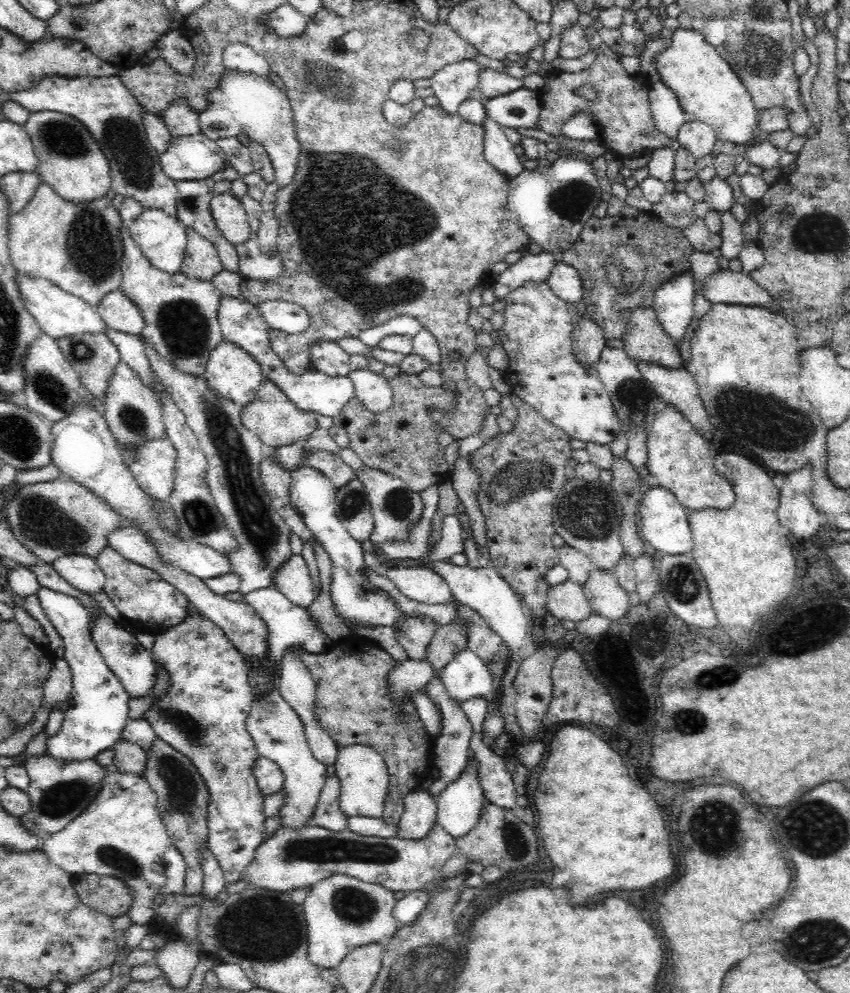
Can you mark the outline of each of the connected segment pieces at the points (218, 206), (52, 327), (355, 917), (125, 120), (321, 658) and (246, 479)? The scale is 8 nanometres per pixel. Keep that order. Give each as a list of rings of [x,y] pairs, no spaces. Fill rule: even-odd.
[[[230,191],[213,196],[209,207],[216,231],[228,242],[236,246],[251,237],[251,226],[247,221],[247,212],[241,201],[234,198]]]
[[[18,272],[15,277],[26,308],[36,319],[42,332],[53,340],[58,342],[58,340],[64,340],[64,338],[74,338],[74,336],[84,336],[84,334],[108,336],[109,328],[100,314],[98,314],[97,307],[84,302],[84,300],[73,294],[64,292],[60,287],[42,278],[32,279],[24,277],[22,273]]]
[[[336,874],[314,884],[302,905],[310,962],[320,969],[335,969],[353,949],[372,942],[388,942],[397,930],[396,921],[390,915],[395,902],[391,890],[346,874]]]
[[[48,75],[34,83],[28,90],[8,93],[2,92],[2,96],[10,96],[10,101],[17,102],[32,113],[42,110],[69,114],[77,118],[90,131],[92,138],[96,140],[105,157],[109,160],[111,168],[111,190],[123,197],[130,197],[138,201],[145,209],[158,209],[178,219],[177,188],[176,181],[168,178],[162,167],[160,167],[160,153],[149,143],[144,125],[140,120],[140,114],[144,110],[140,103],[130,93],[128,87],[122,82],[119,76],[104,78],[84,77],[84,78],[64,78],[58,75]]]
[[[358,634],[344,637],[341,643],[333,643],[322,654],[298,649],[297,655],[316,685],[312,709],[318,725],[328,732],[339,749],[362,744],[382,756],[388,771],[388,790],[381,819],[385,824],[397,826],[404,811],[404,798],[418,789],[435,757],[434,738],[427,733],[413,701],[397,704],[389,694],[388,673],[397,666],[398,660]]]
[[[139,336],[145,356],[156,379],[165,387],[176,407],[184,414],[186,424],[194,431],[201,449],[208,460],[208,486],[216,507],[225,518],[226,528],[238,541],[239,549],[226,554],[233,573],[241,578],[236,592],[243,596],[270,587],[272,574],[292,556],[288,542],[291,530],[271,503],[259,476],[259,467],[266,453],[260,437],[248,430],[241,421],[241,409],[236,403],[212,393],[204,374],[190,375],[178,371],[174,364],[160,357],[145,337]]]

